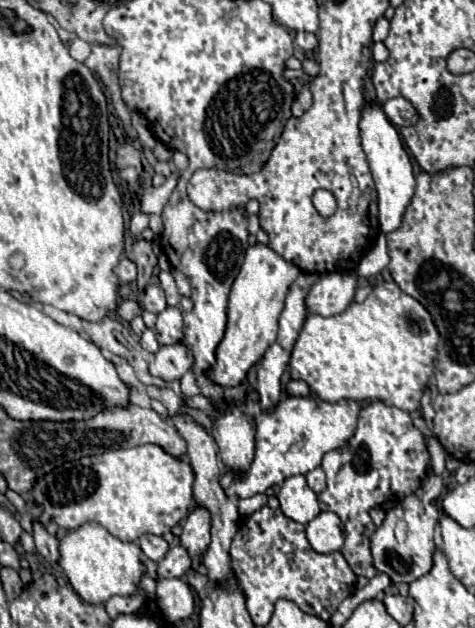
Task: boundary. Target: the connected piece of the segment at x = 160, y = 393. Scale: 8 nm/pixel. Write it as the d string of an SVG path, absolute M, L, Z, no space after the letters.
M148 386L146 388L146 392L148 392L148 396L150 398L156 398L156 400L160 400L166 408L168 408L168 412L170 414L176 414L178 410L180 410L180 406L184 404L172 390L168 390L168 388L158 388L158 386Z

